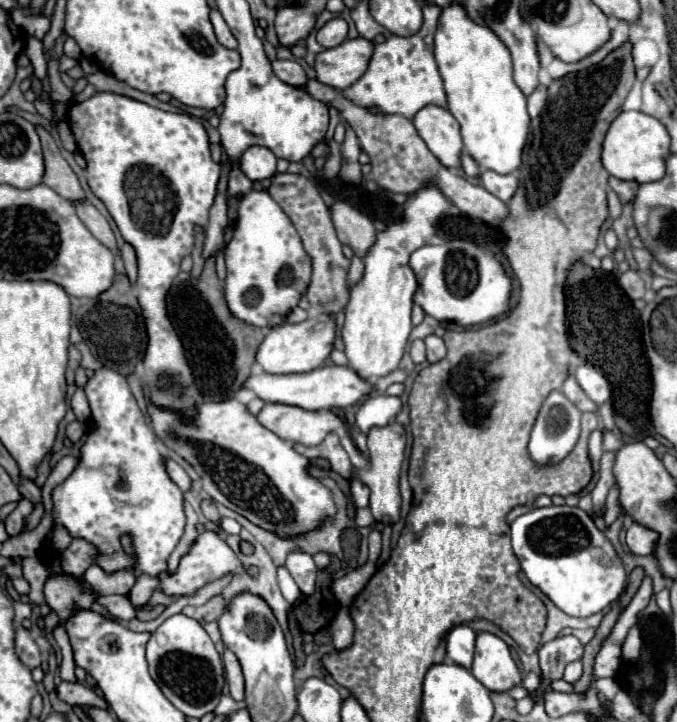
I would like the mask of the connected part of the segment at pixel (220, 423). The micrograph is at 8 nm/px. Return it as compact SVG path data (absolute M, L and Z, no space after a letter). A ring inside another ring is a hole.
M240 401L200 403L198 417L190 423L184 423L178 413L158 409L152 403L148 403L148 413L156 437L194 465L202 477L204 491L250 523L288 539L320 529L326 519L336 515L330 489L308 473L310 461L290 443L262 427Z

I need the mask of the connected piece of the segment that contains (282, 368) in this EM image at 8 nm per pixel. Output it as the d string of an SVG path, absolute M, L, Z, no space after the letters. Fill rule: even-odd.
M322 315L318 321L302 321L302 323L282 323L270 329L256 351L256 363L266 373L306 373L318 369L334 347L336 325L328 315Z

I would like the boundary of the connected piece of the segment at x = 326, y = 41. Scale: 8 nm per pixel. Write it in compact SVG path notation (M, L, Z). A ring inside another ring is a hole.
M334 17L332 21L328 21L318 33L316 33L316 41L324 47L324 49L330 49L330 47L336 47L340 45L344 39L346 39L346 33L348 33L348 25L342 17Z

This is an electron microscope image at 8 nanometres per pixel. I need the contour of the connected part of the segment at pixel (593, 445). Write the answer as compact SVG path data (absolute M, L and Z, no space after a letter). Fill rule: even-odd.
M594 431L590 437L590 459L594 471L598 471L598 463L602 457L602 431Z

